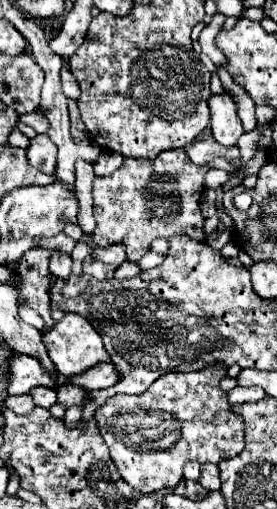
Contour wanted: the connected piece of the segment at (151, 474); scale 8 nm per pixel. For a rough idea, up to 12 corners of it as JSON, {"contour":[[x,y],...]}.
{"contour":[[225,367],[167,373],[97,413],[121,477],[175,487],[241,453]]}

